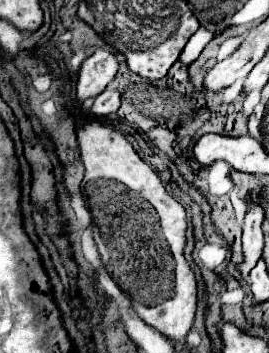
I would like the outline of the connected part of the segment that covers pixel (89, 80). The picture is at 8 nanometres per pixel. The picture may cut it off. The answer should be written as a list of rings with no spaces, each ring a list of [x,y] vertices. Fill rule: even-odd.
[[[99,48],[95,50],[81,66],[77,80],[77,98],[87,100],[91,96],[99,96],[101,90],[115,78],[119,70],[119,60],[113,52]]]

